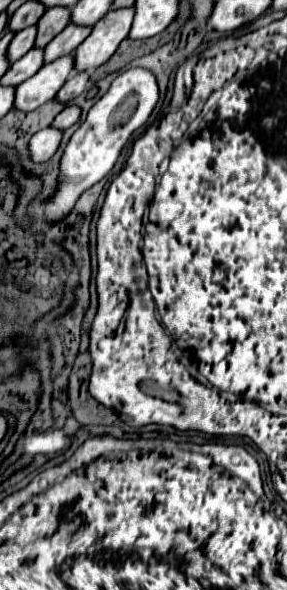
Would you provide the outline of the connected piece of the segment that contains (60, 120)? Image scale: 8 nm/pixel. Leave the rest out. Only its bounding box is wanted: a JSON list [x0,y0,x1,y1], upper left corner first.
[52,106,80,130]

